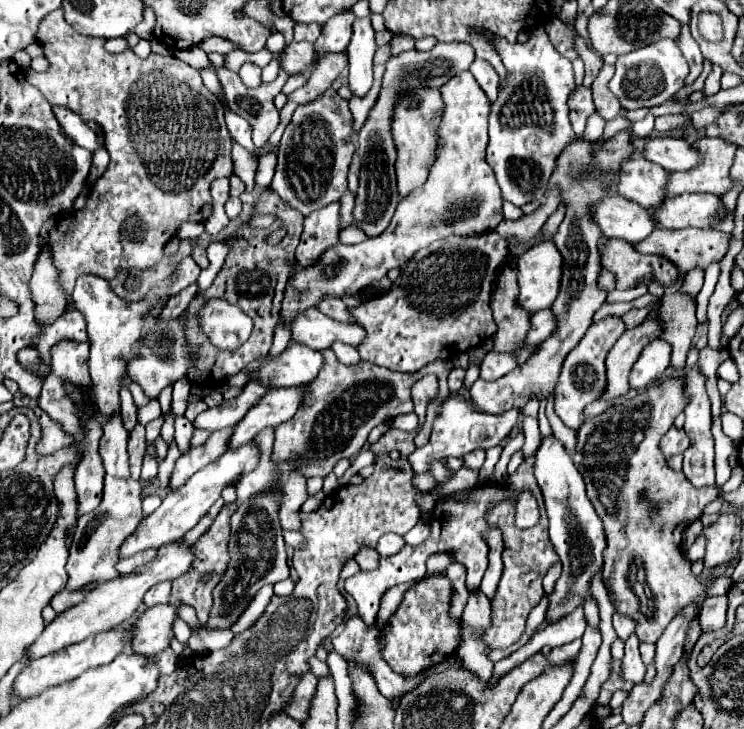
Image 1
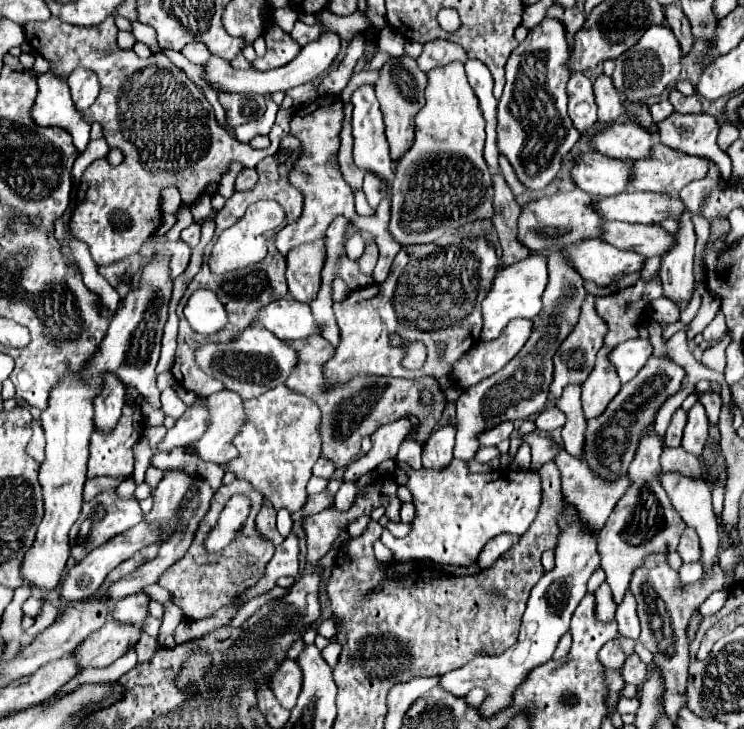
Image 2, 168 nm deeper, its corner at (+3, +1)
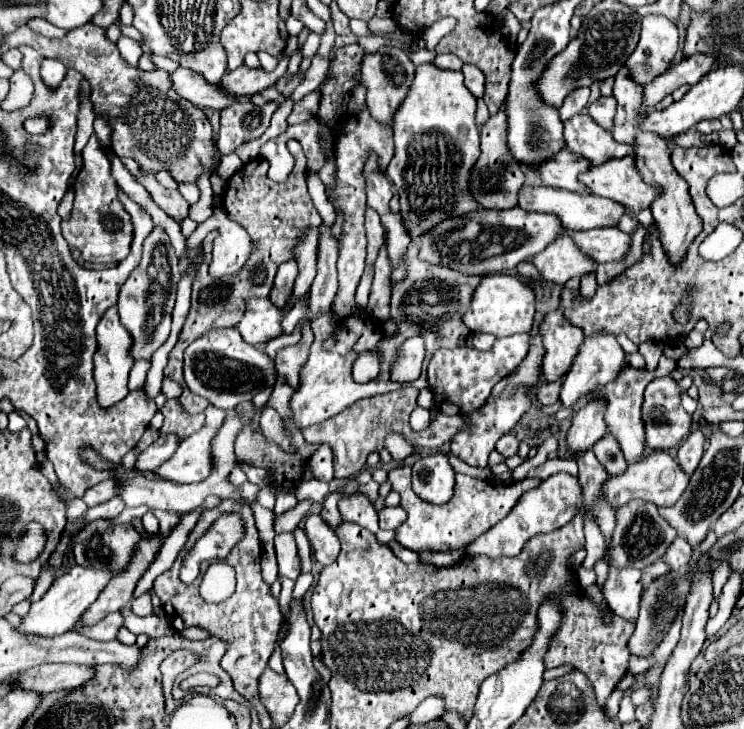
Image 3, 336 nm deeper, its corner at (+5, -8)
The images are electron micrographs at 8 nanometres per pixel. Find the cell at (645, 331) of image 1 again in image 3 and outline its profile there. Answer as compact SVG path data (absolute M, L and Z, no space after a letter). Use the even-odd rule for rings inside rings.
M594 400L574 414L566 434L566 446L572 454L580 454L590 450L604 434L604 400Z

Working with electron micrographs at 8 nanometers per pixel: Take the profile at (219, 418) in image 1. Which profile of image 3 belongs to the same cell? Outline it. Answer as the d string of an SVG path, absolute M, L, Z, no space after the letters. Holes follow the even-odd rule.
M172 434L160 436L154 444L150 444L144 452L138 454L136 458L136 472L154 472L164 460L168 460L168 456L172 456L172 452L176 450L176 444L180 444L180 440L176 440Z

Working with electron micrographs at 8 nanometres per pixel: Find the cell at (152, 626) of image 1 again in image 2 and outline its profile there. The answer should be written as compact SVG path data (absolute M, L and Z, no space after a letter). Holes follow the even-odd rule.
M108 617L106 623L102 625L102 629L94 631L94 635L90 635L90 639L86 639L74 653L78 653L78 659L80 659L82 667L108 667L118 657L126 655L132 647L136 647L136 643L140 641L140 635L142 635L142 629L138 625L120 623L114 617Z

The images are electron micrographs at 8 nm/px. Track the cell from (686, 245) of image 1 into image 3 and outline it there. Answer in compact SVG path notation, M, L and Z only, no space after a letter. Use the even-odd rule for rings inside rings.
M612 226L612 228L594 228L586 232L574 232L572 240L584 256L600 264L600 262L612 262L612 258L620 260L624 252L628 250L630 234L624 234Z

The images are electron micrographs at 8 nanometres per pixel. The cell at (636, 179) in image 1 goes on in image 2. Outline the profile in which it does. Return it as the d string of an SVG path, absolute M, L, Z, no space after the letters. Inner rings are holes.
M594 151L584 153L576 159L576 165L572 167L572 177L582 191L604 199L628 191L634 179L634 165L630 161L610 159Z

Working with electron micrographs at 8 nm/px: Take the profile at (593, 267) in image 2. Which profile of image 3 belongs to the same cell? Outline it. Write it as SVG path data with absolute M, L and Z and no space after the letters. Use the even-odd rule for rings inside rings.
M568 234L556 238L552 244L548 244L542 252L532 256L530 260L544 280L564 286L574 276L584 276L588 272L596 270L596 264L588 260L576 244L572 244L572 238Z

